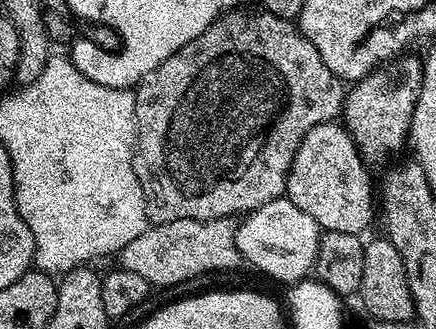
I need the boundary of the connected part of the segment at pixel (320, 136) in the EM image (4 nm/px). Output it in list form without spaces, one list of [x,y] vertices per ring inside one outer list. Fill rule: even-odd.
[[[329,122],[316,124],[302,138],[298,150],[292,159],[292,165],[288,171],[288,187],[286,199],[294,202],[298,210],[310,214],[314,222],[324,232],[354,232],[364,234],[372,215],[377,215],[378,208],[372,205],[372,176],[369,165],[361,158],[360,152],[356,149],[356,143],[352,141],[352,135],[341,123]]]

